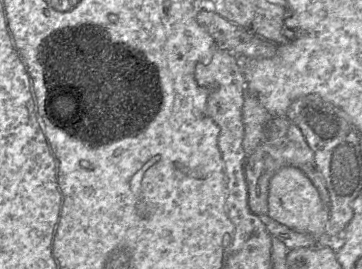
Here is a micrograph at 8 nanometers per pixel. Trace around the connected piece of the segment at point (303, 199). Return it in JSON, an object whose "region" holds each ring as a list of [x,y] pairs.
{"region":[[[283,167],[271,178],[268,191],[268,216],[290,229],[312,235],[321,246],[331,244],[326,235],[329,210],[321,201],[310,179],[296,167]]]}

